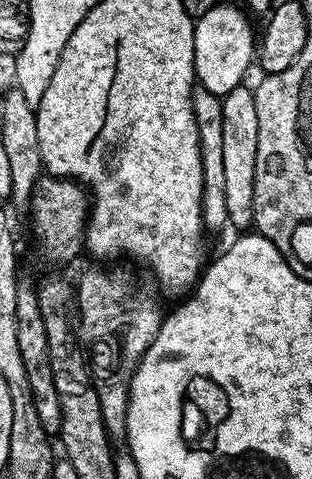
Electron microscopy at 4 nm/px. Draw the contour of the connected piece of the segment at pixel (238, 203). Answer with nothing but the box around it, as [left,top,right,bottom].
[221,86,260,230]

